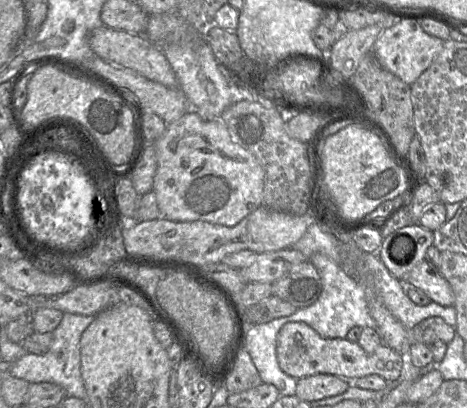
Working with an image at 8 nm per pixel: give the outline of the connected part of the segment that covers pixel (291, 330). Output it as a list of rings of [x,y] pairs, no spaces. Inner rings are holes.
[[[302,322],[284,324],[276,337],[276,360],[282,372],[298,380],[304,377],[329,374],[347,381],[368,375],[378,375],[387,383],[397,381],[407,358],[381,344],[372,353],[366,353],[357,342],[346,339],[325,339]]]

